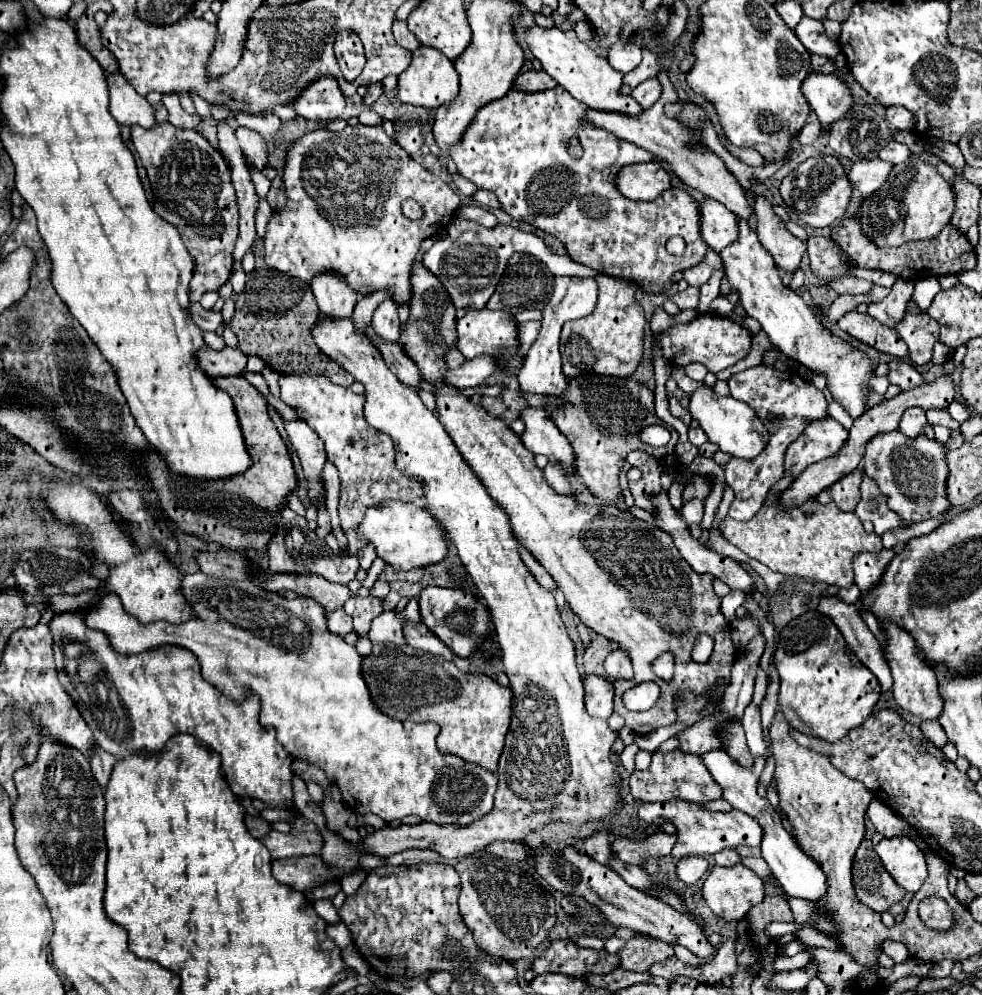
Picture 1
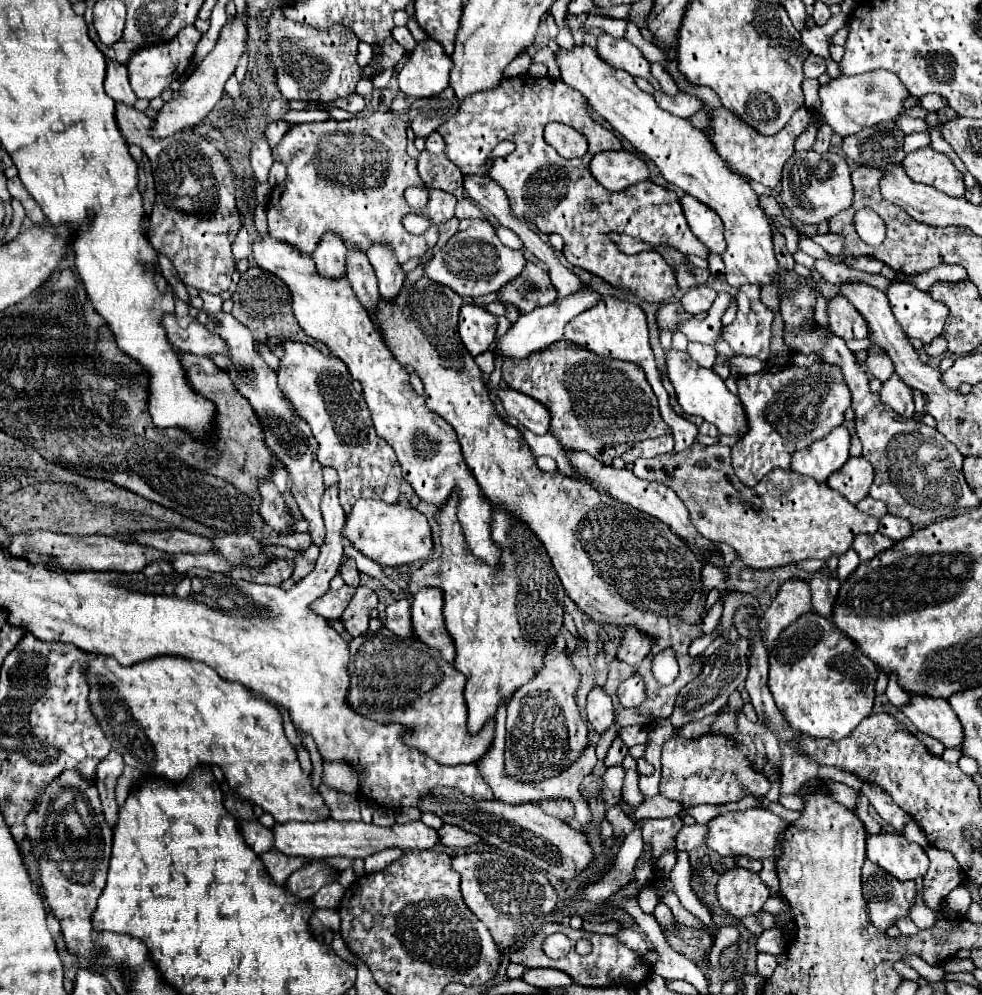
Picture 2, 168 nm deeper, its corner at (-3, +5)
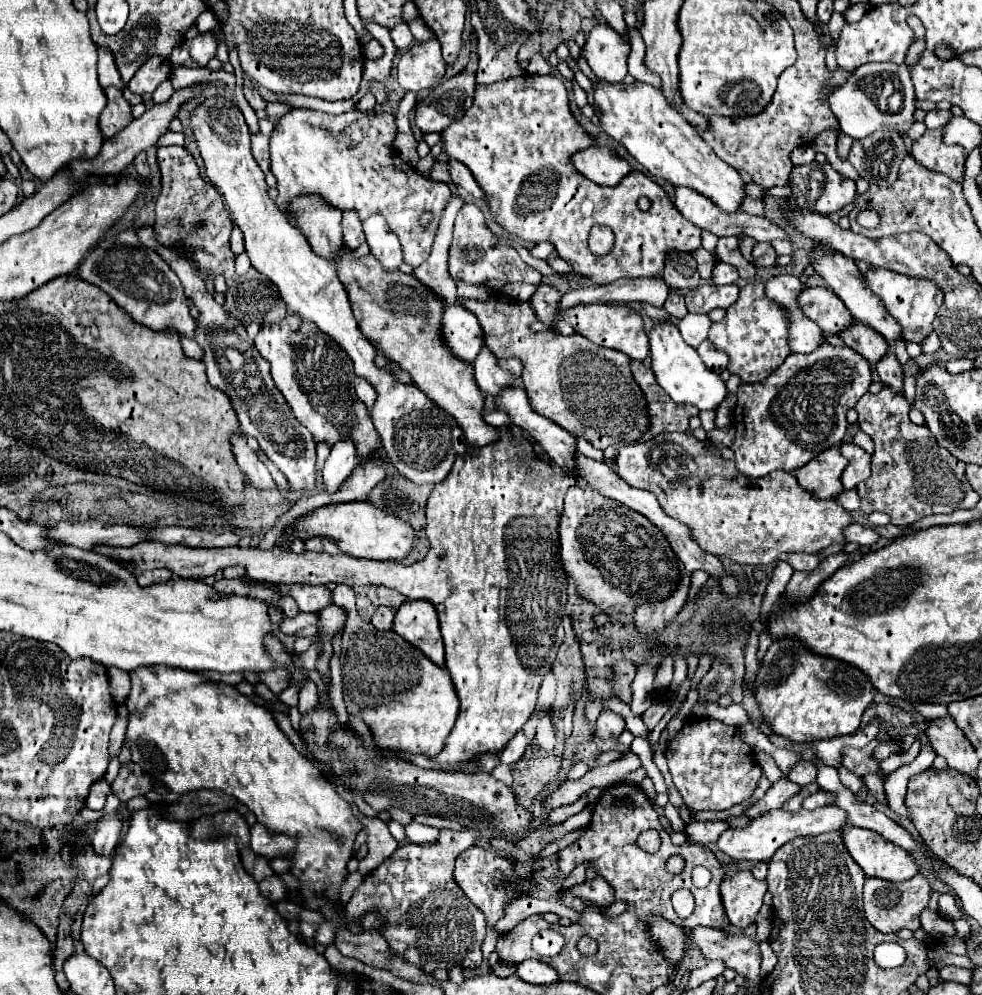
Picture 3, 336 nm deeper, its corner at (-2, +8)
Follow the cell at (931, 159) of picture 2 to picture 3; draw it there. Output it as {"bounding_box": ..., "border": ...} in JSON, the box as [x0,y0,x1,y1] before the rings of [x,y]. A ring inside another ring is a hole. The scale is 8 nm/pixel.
{"bounding_box":[910,129,966,181],"border":[[[926,129],[926,133],[912,143],[910,155],[926,169],[944,173],[954,181],[960,181],[964,175],[966,153],[958,145],[944,145],[942,129]]]}

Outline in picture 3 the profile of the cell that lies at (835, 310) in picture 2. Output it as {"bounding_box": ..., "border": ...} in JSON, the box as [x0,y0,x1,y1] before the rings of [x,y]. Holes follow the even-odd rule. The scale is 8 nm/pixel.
{"bounding_box":[798,287,854,335],"border":[[[808,287],[798,301],[802,311],[828,335],[838,335],[854,325],[854,317],[846,311],[846,305],[828,287]]]}

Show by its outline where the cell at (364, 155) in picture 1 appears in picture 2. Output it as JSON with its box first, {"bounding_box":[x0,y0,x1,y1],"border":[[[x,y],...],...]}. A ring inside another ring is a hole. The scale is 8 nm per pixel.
{"bounding_box":[267,112,457,264],"border":[[[373,112],[369,116],[355,116],[351,120],[325,120],[325,122],[307,122],[291,126],[289,132],[283,136],[283,140],[273,148],[273,160],[285,164],[287,178],[283,184],[277,184],[271,192],[271,198],[267,202],[267,222],[271,236],[297,246],[297,250],[303,250],[311,254],[319,242],[319,238],[331,230],[335,234],[341,234],[347,248],[363,250],[373,242],[385,242],[389,244],[399,264],[425,254],[429,248],[437,244],[439,238],[439,224],[451,220],[455,216],[455,204],[457,198],[435,188],[427,188],[429,202],[421,210],[423,216],[429,216],[433,226],[421,234],[413,236],[403,228],[403,218],[413,212],[413,208],[407,204],[403,192],[409,186],[425,188],[425,182],[421,180],[417,172],[417,160],[407,154],[407,124],[395,116],[393,112]]]}

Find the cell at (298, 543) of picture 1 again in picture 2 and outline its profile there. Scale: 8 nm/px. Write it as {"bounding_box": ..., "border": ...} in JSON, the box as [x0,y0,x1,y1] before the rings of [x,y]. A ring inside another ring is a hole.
{"bounding_box":[257,478,293,534],"border":[[[259,478],[257,480],[257,490],[261,494],[261,504],[259,504],[259,514],[261,518],[277,532],[277,534],[289,534],[287,530],[293,526],[293,516],[289,508],[285,506],[285,500],[281,498],[279,490],[269,478]]]}

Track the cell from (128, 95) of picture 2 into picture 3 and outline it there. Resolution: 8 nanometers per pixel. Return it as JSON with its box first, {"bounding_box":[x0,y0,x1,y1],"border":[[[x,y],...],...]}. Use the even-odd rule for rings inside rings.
{"bounding_box":[98,47,126,91],"border":[[[98,47],[98,77],[100,77],[100,85],[106,87],[118,87],[120,91],[126,89],[126,83],[122,83],[122,77],[118,75],[118,67],[114,63],[112,53],[108,51],[108,47]]]}

